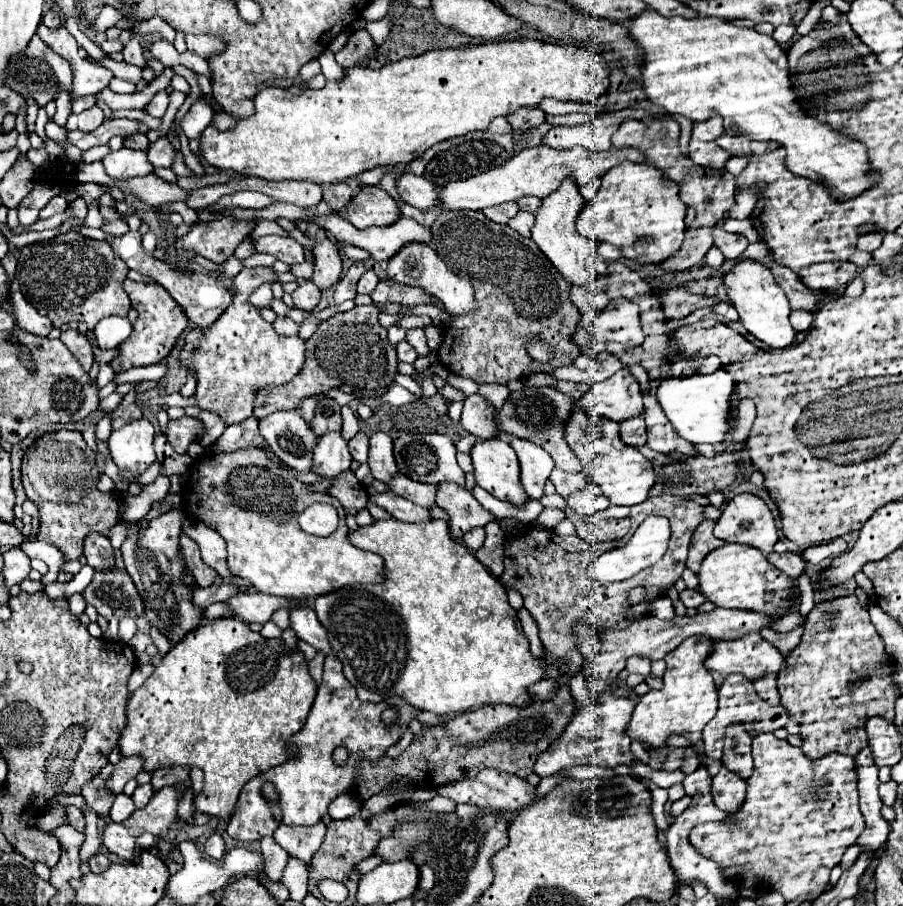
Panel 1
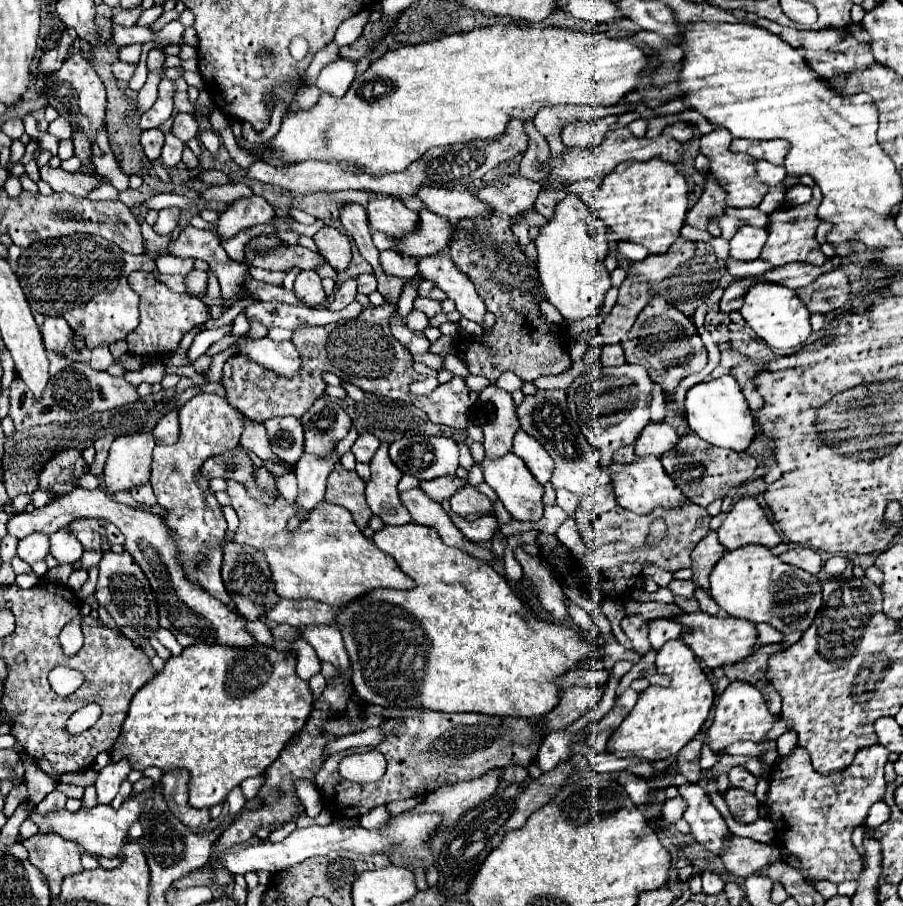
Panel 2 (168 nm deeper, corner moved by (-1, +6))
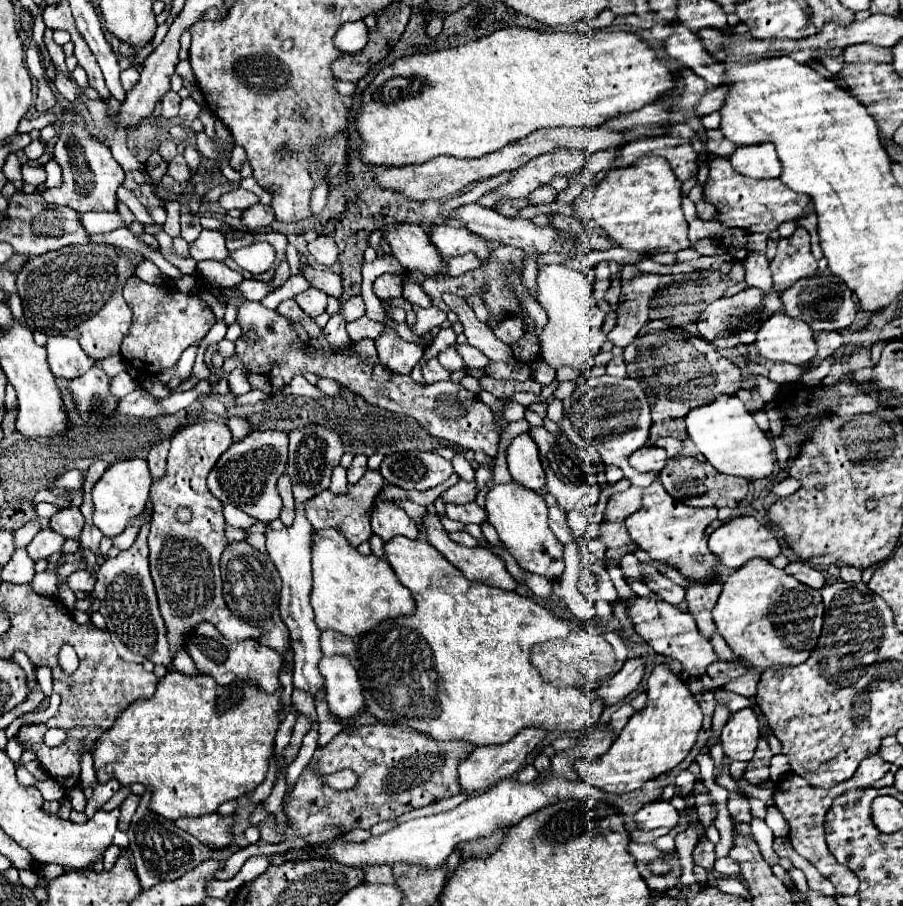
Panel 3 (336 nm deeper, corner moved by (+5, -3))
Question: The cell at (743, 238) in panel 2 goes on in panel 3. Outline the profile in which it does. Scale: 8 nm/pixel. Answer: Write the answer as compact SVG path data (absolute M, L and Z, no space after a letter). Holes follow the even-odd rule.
M748 251L746 259L742 261L746 269L746 283L758 289L772 287L772 275L768 273L768 259L760 251Z

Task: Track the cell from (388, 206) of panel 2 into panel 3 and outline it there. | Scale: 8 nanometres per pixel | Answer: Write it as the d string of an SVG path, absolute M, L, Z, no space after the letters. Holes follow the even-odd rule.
M396 223L386 225L382 239L392 247L392 255L406 271L422 271L426 277L436 277L442 271L442 257L428 241L426 231L420 225Z

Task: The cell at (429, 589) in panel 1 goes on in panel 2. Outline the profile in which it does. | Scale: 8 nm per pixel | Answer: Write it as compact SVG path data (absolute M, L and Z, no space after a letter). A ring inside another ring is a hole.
M404 524L404 526L384 526L380 532L374 534L374 544L388 552L392 558L396 558L396 564L404 574L408 574L414 582L414 590L372 590L370 594L354 600L350 606L342 608L336 618L336 626L342 632L346 650L350 654L352 662L352 686L356 694L368 702L376 704L382 708L424 708L424 710L436 710L436 712L476 712L476 714L488 714L488 716L518 716L518 718L540 718L548 714L560 698L560 688L556 684L556 678L576 670L574 664L578 664L578 656L586 652L586 644L582 644L580 634L566 624L556 624L548 620L540 620L510 588L504 576L500 576L492 566L488 566L482 560L476 560L468 556L466 552L446 546L438 532L428 526L418 526L418 524Z

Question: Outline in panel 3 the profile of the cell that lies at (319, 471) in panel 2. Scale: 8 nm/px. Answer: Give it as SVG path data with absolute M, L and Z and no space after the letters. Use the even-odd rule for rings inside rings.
M304 501L294 503L294 523L290 527L284 527L280 531L274 531L268 527L266 533L266 547L268 555L274 561L280 577L282 577L282 591L280 591L280 617L284 625L290 631L290 647L294 653L294 687L304 689L308 693L316 693L318 689L324 689L318 661L322 657L318 639L320 629L314 625L314 613L310 607L310 589L312 589L312 573L310 573L310 543L312 543L312 525L306 519Z

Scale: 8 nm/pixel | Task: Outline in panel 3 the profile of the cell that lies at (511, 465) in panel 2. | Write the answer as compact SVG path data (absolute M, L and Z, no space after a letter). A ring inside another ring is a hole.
M516 481L496 483L486 493L486 513L490 525L494 525L494 529L498 531L500 541L506 545L506 549L522 569L542 575L550 581L558 579L564 573L562 545L548 529L548 507L536 491L518 485Z

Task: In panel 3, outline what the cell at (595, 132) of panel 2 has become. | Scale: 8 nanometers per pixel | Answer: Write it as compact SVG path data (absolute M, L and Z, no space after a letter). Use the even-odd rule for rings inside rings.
M558 147L550 153L544 153L536 159L530 159L524 167L516 169L510 177L510 181L496 189L496 193L484 195L478 203L484 207L494 207L500 199L516 199L516 197L528 197L536 187L550 183L554 175L570 175L578 169L582 169L586 161L586 153L580 149L566 149Z

